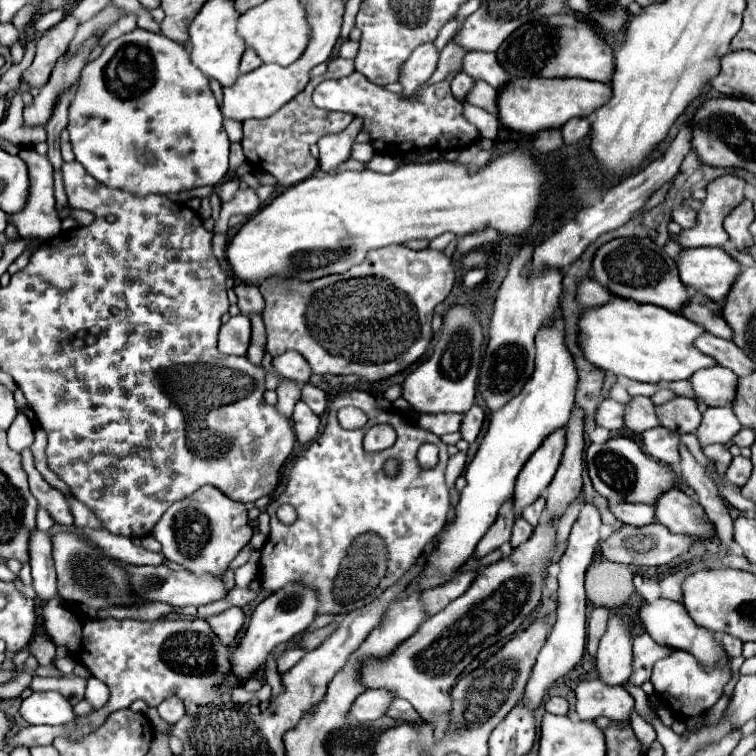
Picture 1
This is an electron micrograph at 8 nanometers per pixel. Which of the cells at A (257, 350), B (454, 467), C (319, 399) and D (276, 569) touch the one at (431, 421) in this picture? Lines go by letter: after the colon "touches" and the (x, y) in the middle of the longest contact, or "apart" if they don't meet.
A: apart
B: apart
C: apart
D: touches (427, 429)

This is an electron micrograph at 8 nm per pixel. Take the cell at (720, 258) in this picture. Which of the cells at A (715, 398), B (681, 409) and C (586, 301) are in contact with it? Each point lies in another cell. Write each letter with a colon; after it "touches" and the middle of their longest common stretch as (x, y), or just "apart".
A: apart
B: apart
C: apart

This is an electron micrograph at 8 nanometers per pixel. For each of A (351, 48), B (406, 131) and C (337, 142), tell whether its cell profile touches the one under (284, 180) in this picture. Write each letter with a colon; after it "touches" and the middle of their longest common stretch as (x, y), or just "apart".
A: touches (343, 57)
B: touches (326, 109)
C: touches (335, 133)

